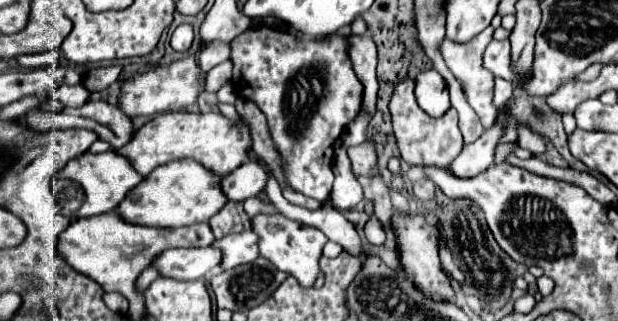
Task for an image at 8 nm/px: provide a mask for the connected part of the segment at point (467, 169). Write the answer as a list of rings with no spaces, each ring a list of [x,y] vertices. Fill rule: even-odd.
[[[503,117],[499,119],[497,127],[485,131],[477,141],[463,145],[461,153],[447,169],[459,179],[469,179],[483,173],[487,167],[493,165],[493,153],[501,137],[501,131],[503,131]]]

